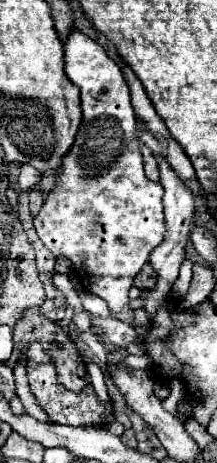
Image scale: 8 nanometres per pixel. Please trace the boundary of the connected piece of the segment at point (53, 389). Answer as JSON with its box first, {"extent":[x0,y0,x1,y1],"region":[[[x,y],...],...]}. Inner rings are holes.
{"extent":[27,342,107,426],"region":[[[39,342],[29,344],[27,356],[29,356],[29,364],[27,364],[29,386],[31,386],[31,392],[37,400],[37,404],[41,404],[41,408],[45,410],[49,422],[69,424],[69,426],[105,426],[107,424],[105,422],[105,406],[99,402],[93,386],[85,388],[79,394],[65,390],[57,380],[57,368],[53,362],[53,356],[49,356],[49,352]]]}

